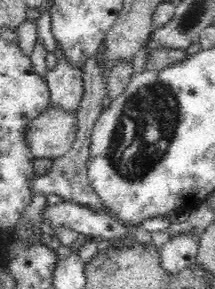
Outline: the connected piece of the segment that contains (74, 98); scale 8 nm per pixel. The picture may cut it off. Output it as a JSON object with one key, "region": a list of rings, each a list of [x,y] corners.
{"region":[[[66,58],[57,61],[56,66],[45,74],[48,91],[52,93],[51,106],[76,112],[84,96],[82,66],[71,65]]]}

